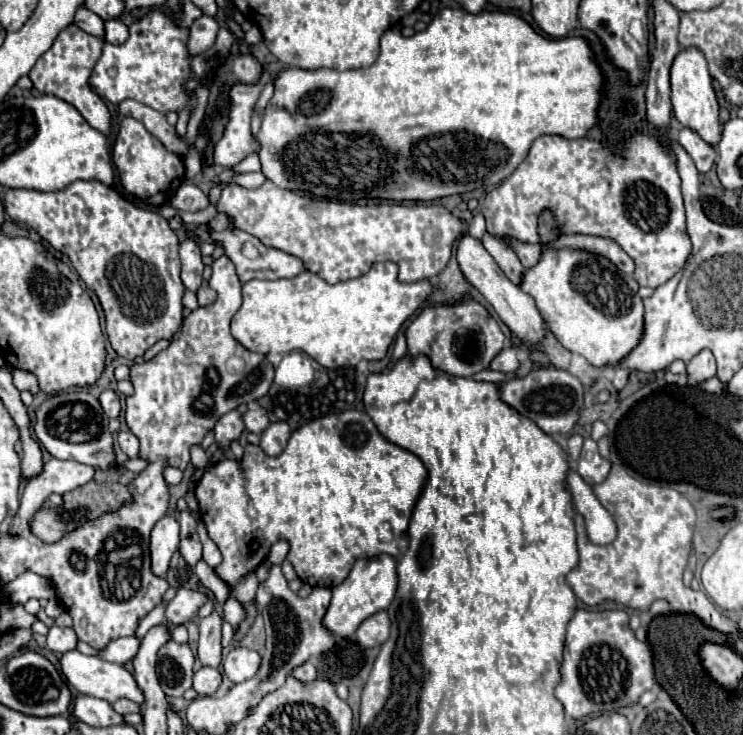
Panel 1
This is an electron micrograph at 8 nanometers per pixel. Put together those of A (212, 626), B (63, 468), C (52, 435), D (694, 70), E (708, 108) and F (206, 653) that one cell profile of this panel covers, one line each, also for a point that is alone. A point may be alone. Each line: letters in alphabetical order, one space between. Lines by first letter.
A F
B
C
D E

